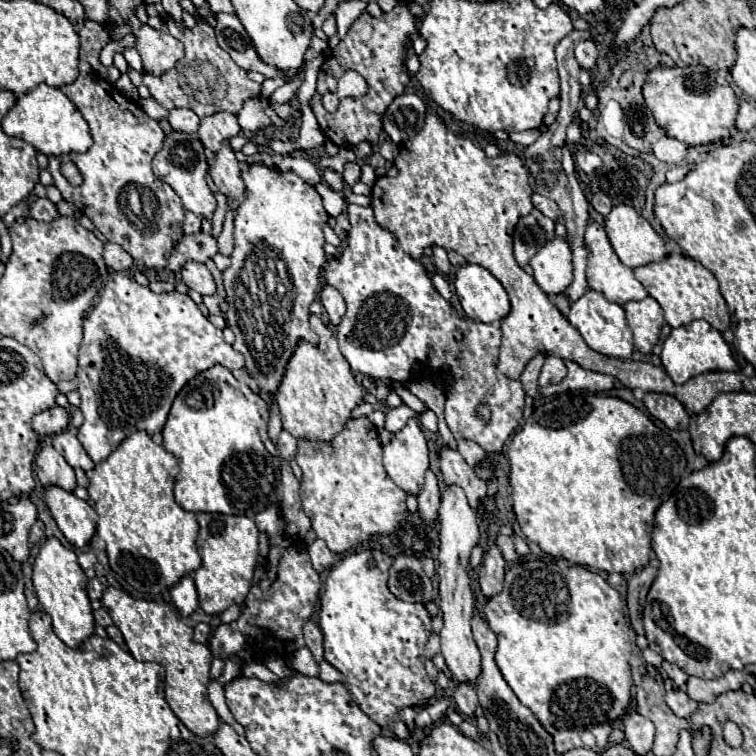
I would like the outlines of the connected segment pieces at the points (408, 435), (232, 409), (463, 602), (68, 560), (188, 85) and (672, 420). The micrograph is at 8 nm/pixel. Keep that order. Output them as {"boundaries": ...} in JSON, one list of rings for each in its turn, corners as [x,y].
{"boundaries":[[[[415,419],[393,433],[391,441],[383,445],[383,465],[387,475],[407,493],[419,493],[423,487],[423,475],[429,469],[427,441]]],[[[213,365],[211,369],[193,377],[175,397],[163,427],[163,447],[179,461],[179,473],[175,477],[175,501],[191,513],[207,511],[245,515],[249,519],[277,503],[281,487],[281,465],[277,451],[269,451],[261,439],[261,433],[265,435],[267,429],[267,419],[267,403],[257,393],[253,393],[247,383],[237,381],[227,367]]],[[[443,487],[441,495],[441,507],[439,507],[439,607],[443,611],[443,629],[439,633],[441,637],[441,653],[445,657],[445,663],[451,671],[453,683],[469,683],[477,687],[477,679],[481,675],[481,655],[471,635],[471,617],[473,617],[473,591],[469,587],[471,583],[471,567],[469,567],[469,555],[471,549],[477,545],[479,539],[479,527],[477,527],[477,513],[469,507],[465,493],[459,487]]],[[[47,537],[33,561],[33,587],[45,613],[53,619],[53,631],[69,647],[81,647],[81,643],[93,633],[93,613],[87,597],[87,583],[83,569],[77,563],[73,549],[67,549],[57,537]]],[[[167,19],[167,23],[163,25],[167,25],[167,31],[185,45],[185,57],[179,59],[171,71],[163,75],[143,73],[143,83],[151,91],[151,97],[159,101],[165,109],[187,107],[199,117],[207,117],[217,111],[229,111],[237,115],[245,99],[259,95],[261,85],[251,81],[247,71],[235,65],[231,57],[223,53],[223,49],[219,49],[211,25],[197,23],[193,29],[189,29],[181,21],[175,21],[175,19]]],[[[645,393],[643,405],[655,419],[665,423],[669,429],[687,429],[689,427],[689,413],[673,395]]]]}

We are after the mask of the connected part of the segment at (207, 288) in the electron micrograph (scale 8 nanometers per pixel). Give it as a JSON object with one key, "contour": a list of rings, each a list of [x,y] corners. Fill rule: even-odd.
{"contour":[[[187,261],[181,269],[183,275],[183,283],[201,293],[201,295],[213,295],[215,293],[215,281],[213,275],[209,273],[209,269],[203,263],[195,263],[195,261]]]}

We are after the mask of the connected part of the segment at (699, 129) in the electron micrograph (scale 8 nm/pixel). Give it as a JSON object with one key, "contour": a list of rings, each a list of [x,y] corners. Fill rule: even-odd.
{"contour":[[[657,65],[649,71],[643,85],[643,97],[647,109],[653,113],[655,123],[669,135],[687,145],[703,145],[729,137],[729,129],[735,125],[739,99],[733,93],[727,79],[717,71],[701,65],[693,67],[663,67]]]}

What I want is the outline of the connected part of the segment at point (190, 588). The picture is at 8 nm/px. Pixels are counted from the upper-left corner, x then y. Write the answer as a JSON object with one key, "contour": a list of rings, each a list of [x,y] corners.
{"contour":[[[191,575],[181,577],[173,587],[171,587],[171,597],[173,603],[179,611],[181,617],[189,617],[197,609],[197,591]]]}

